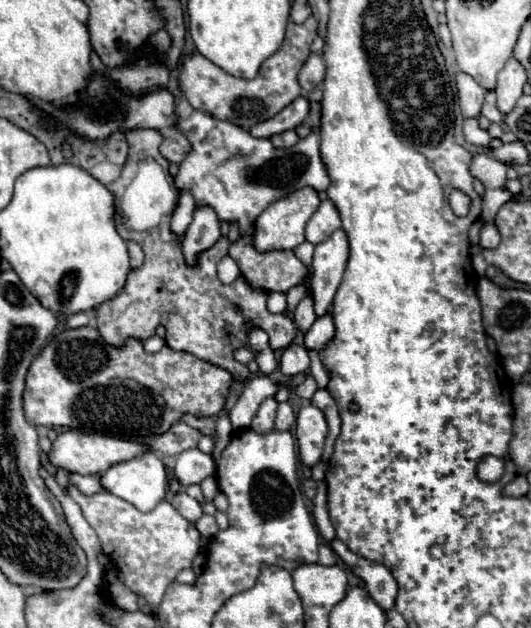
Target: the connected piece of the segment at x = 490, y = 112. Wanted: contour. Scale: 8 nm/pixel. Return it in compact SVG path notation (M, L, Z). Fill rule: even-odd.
M486 92L486 100L482 104L482 116L486 116L490 122L502 122L504 116L496 110L496 92Z

